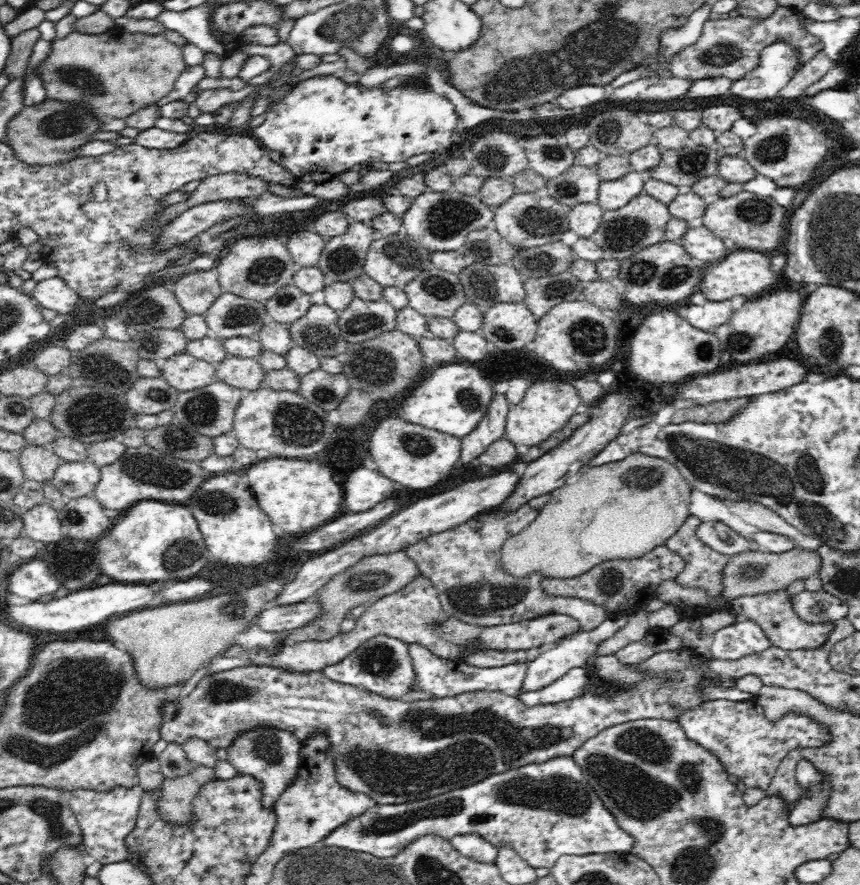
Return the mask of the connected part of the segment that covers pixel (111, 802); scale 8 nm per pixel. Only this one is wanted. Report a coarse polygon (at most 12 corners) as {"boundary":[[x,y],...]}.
{"boundary":[[139,784],[67,793],[88,860],[127,860]]}

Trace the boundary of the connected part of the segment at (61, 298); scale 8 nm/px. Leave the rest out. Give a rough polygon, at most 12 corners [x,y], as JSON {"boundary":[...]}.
{"boundary":[[58,276],[30,295],[40,308],[68,314],[83,302]]}

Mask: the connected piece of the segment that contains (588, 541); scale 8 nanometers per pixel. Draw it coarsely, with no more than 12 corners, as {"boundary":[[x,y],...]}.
{"boundary":[[644,454],[554,490],[504,542],[519,579],[644,556],[691,516],[676,466]]}

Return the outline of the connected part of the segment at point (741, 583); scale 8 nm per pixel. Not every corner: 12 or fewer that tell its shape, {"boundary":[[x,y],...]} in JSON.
{"boundary":[[818,551],[740,552],[723,598],[770,594],[817,575]]}

